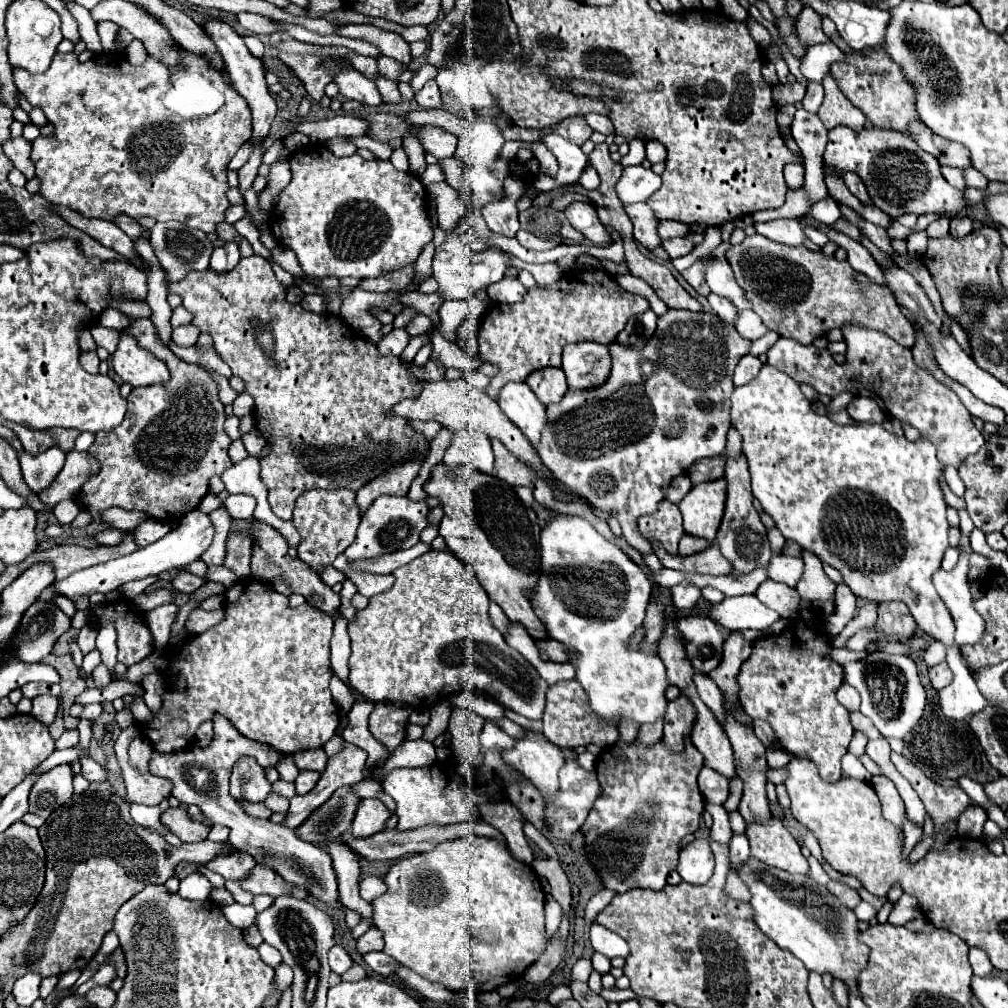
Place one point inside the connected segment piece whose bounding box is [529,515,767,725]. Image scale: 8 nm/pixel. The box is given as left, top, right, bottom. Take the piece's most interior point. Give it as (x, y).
(590, 596)

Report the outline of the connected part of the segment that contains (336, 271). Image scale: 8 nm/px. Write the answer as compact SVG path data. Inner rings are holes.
M319 147L317 151L299 151L295 155L291 155L289 159L289 165L291 165L291 173L293 173L293 179L291 183L281 191L279 195L279 201L277 205L273 207L271 211L271 231L275 235L275 239L279 241L279 245L283 247L291 247L297 255L297 261L301 265L301 269L309 275L309 277L355 277L355 279L367 279L367 277L379 277L383 273L389 273L389 271L397 271L397 269L403 269L405 265L411 265L421 249L433 239L433 225L431 225L431 219L427 215L427 203L425 203L425 187L419 183L419 179L411 173L403 173L403 171L397 171L391 161L381 161L381 159L363 159L361 155L351 155L351 157L335 157L333 153L329 153L329 149L325 147Z

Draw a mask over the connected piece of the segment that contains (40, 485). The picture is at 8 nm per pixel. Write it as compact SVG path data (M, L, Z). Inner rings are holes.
M57 445L49 447L47 451L35 455L37 457L37 473L35 477L27 477L27 485L35 491L41 493L43 489L47 489L51 485L51 481L57 477L57 473L63 469L65 463L65 451L59 449ZM37 479L37 481L35 481Z

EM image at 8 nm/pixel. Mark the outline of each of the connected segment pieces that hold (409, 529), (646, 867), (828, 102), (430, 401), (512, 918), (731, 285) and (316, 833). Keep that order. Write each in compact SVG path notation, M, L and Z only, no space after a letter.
M379 497L369 509L361 515L361 523L357 527L355 541L347 547L345 557L349 561L369 559L385 553L393 553L397 549L409 549L419 543L419 533L427 527L429 507L423 501L407 501L407 497Z
M617 741L613 747L603 749L597 761L597 775L603 793L595 801L585 825L581 827L581 833L585 837L587 859L593 865L605 889L611 889L615 893L625 893L629 889L661 891L665 887L667 875L677 865L681 839L689 833L695 833L701 823L703 795L699 795L697 789L697 775L701 767L703 767L703 757L689 741L683 753L667 753L667 749L663 749L663 743L653 745L651 749L643 749L637 741L633 741L631 745Z
M831 73L825 75L823 87L825 87L825 101L817 111L823 125L827 125L827 129L849 127L853 131L861 131L867 121L865 113L861 109L857 109L855 105L851 105L851 101L841 93L841 89Z
M441 379L441 381L419 381L419 395L399 401L389 413L399 415L407 421L411 421L411 419L437 421L437 423L445 425L447 429L451 429L451 431L453 429L463 429L463 427L483 431L487 437L499 439L503 445L507 445L507 449L511 449L511 453L515 453L517 457L523 457L523 461L531 461L531 465L539 465L539 469L543 469L543 463L537 457L535 449L531 449L531 443L527 441L527 437L523 437L523 433L519 433L519 429L509 421L509 417L499 409L499 405L495 401L491 401L483 391L475 389L465 379L457 379L457 381L445 381L445 379Z
M461 837L455 841L445 841L443 845L435 847L429 853L419 853L419 855L411 855L405 857L401 861L397 861L391 871L383 877L385 885L387 885L387 893L377 897L373 901L373 925L377 929L381 929L383 939L385 939L385 953L395 957L401 965L409 967L411 971L419 973L421 977L427 977L433 983L441 983L445 985L449 991L457 991L457 989L467 989L467 991L495 991L497 987L511 983L513 979L521 977L529 965L533 965L539 955L545 949L545 915L543 915L543 903L545 903L545 891L541 887L541 881L537 877L537 873L533 871L533 867L515 861L507 849L507 845L503 845L501 841L491 841L489 837Z
M723 241L709 255L713 259L713 263L705 271L705 279L707 279L707 283L709 283L709 287L711 287L713 293L717 293L719 297L729 299L737 307L737 311L747 311L747 309L753 309L753 305L747 299L745 291L737 285L737 281L735 281L735 277L731 273L731 267L729 267L729 263L725 259L725 251L729 247L731 247L729 241Z
M339 787L295 833L309 843L319 845L327 837L339 837L349 831L359 797L349 793L349 787Z

